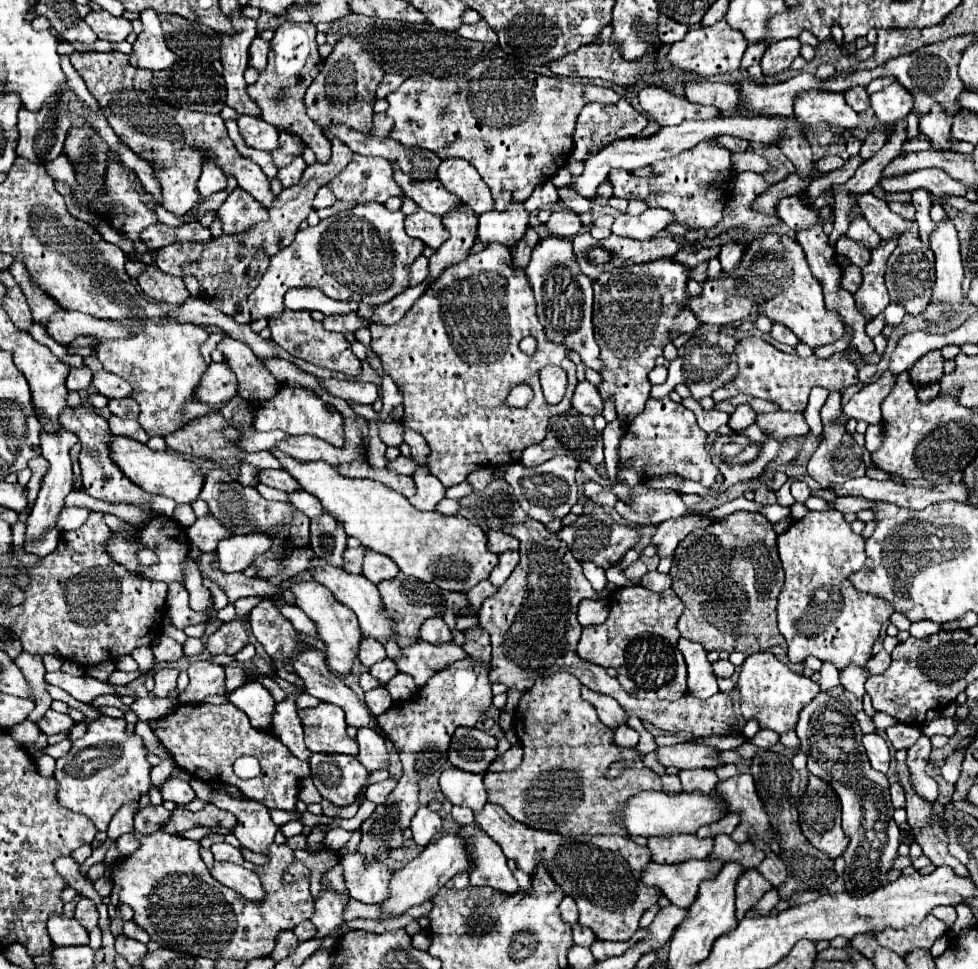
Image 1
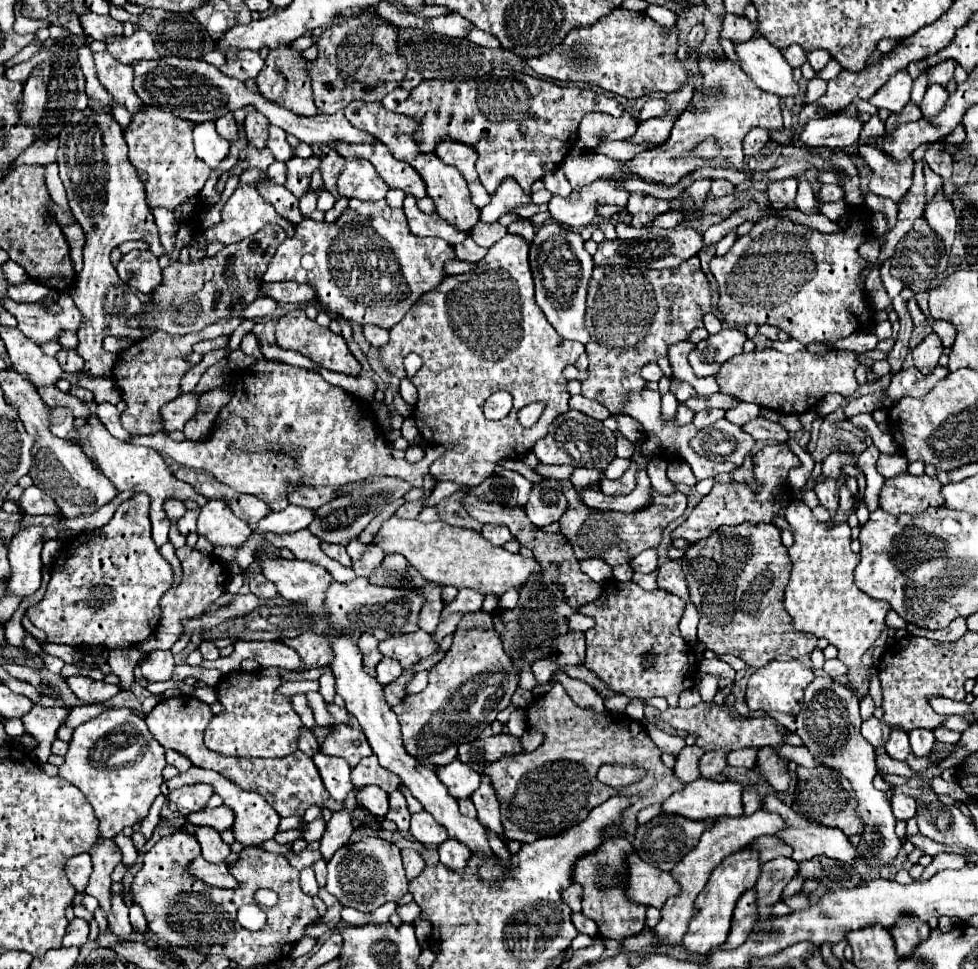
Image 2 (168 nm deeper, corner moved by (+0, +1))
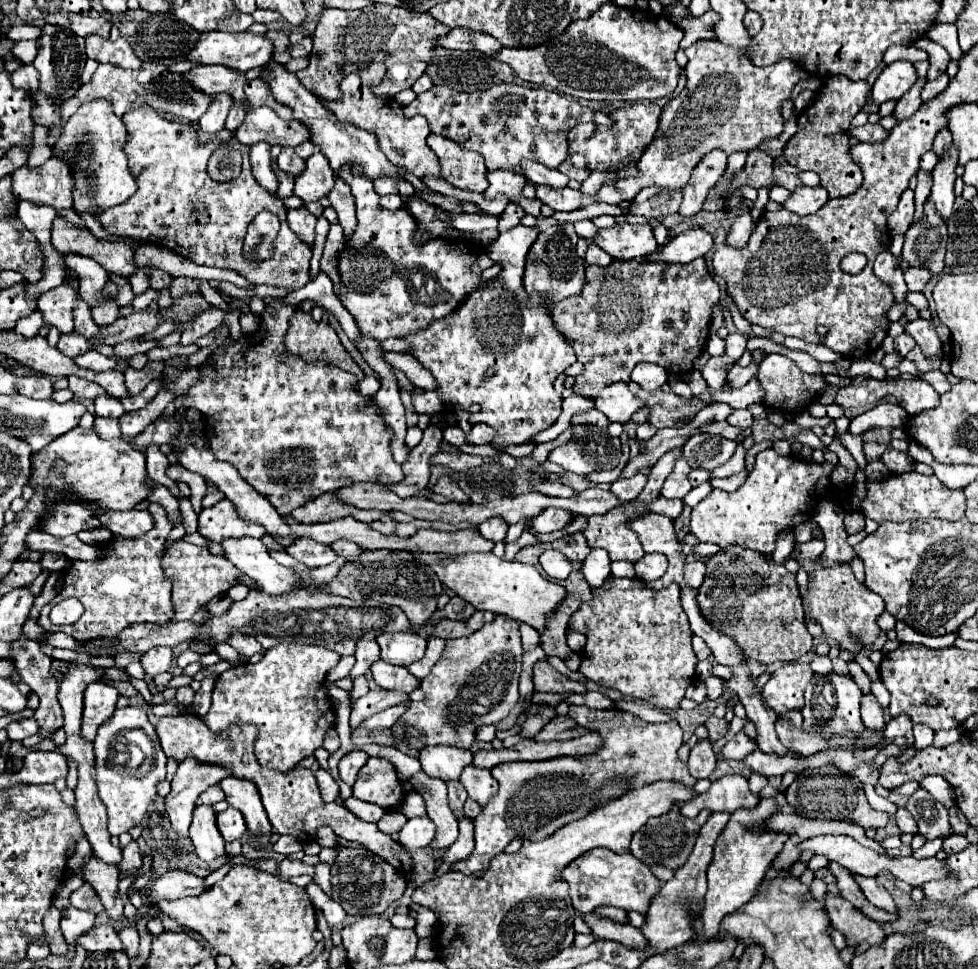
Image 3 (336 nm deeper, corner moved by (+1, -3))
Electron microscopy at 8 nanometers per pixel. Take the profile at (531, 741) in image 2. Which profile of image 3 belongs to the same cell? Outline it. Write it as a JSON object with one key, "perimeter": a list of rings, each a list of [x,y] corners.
{"perimeter":[[[555,717],[533,739],[535,741],[565,741],[565,739],[575,739],[583,733],[587,731],[575,725],[575,721],[569,721],[567,717]]]}

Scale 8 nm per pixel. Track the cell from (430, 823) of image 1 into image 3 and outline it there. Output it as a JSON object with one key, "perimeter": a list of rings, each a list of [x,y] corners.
{"perimeter":[[[427,815],[409,819],[405,827],[399,831],[399,843],[407,849],[427,847],[433,839],[435,839],[435,825]]]}

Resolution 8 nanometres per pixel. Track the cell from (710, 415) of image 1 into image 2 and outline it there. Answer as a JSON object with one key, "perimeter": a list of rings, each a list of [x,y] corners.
{"perimeter":[[[708,409],[708,411],[700,411],[694,415],[694,425],[696,429],[706,429],[710,425],[714,425],[718,419],[724,417],[724,409]]]}

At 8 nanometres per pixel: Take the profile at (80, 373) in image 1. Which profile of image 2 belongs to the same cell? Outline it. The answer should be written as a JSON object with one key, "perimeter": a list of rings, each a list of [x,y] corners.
{"perimeter":[[[62,349],[56,353],[56,359],[60,361],[62,369],[68,373],[80,373],[84,367],[82,357],[76,353],[76,349]]]}

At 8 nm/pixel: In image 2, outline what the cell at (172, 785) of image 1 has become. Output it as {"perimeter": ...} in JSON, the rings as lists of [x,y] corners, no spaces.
{"perimeter":[[[194,783],[194,785],[184,785],[184,787],[176,789],[176,791],[172,791],[168,795],[168,801],[178,807],[182,817],[186,817],[186,815],[190,815],[194,811],[204,809],[212,795],[214,795],[214,791],[212,791],[210,785]]]}

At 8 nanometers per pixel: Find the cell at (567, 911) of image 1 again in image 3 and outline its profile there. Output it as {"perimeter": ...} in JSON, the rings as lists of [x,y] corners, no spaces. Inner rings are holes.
{"perimeter":[[[609,849],[587,851],[583,857],[577,857],[573,863],[569,863],[559,879],[567,879],[569,897],[577,913],[591,913],[599,905],[613,905],[625,911],[647,915],[651,899],[661,891],[661,881],[645,863],[635,859],[631,853],[619,855]],[[639,885],[643,885],[643,889],[639,889]]]}

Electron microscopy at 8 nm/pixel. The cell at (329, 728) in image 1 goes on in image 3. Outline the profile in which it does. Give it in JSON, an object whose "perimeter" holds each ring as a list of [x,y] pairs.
{"perimeter":[[[355,749],[355,751],[347,753],[347,755],[339,761],[339,775],[341,775],[341,779],[343,779],[345,783],[353,785],[357,773],[359,773],[359,769],[361,769],[361,765],[363,765],[367,759],[369,759],[369,755],[367,755],[365,751],[361,751],[361,749]]]}

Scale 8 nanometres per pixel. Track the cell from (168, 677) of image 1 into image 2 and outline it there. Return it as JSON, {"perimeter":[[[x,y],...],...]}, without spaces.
{"perimeter":[[[152,651],[140,663],[140,669],[148,681],[168,681],[174,671],[174,655],[172,651]]]}

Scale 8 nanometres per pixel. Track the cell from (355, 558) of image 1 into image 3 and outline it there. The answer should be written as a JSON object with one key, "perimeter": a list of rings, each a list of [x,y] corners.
{"perimeter":[[[305,537],[303,541],[295,541],[295,545],[289,545],[285,551],[307,567],[323,567],[337,559],[337,553],[331,547]]]}

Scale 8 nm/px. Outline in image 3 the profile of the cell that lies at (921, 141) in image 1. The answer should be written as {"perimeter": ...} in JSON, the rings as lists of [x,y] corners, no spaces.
{"perimeter":[[[905,189],[895,213],[891,213],[887,221],[891,235],[903,235],[911,225],[911,217],[913,217],[913,191]]]}

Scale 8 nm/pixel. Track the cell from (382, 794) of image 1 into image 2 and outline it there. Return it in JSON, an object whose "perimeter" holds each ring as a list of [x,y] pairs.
{"perimeter":[[[370,785],[360,789],[356,793],[356,801],[376,817],[384,817],[388,813],[388,795],[380,787]]]}

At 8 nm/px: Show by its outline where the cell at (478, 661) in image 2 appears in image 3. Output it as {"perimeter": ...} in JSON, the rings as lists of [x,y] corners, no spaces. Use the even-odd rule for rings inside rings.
{"perimeter":[[[497,615],[493,623],[483,625],[479,631],[475,631],[467,637],[447,639],[441,659],[435,663],[431,673],[421,681],[425,699],[419,703],[409,703],[407,711],[391,727],[393,737],[403,741],[407,747],[411,747],[415,751],[419,751],[421,747],[429,747],[429,745],[449,745],[449,747],[457,747],[457,749],[471,749],[471,745],[475,741],[475,733],[481,725],[485,725],[485,723],[495,725],[495,723],[503,721],[511,713],[511,709],[517,705],[521,655],[523,655],[523,647],[521,647],[521,637],[519,637],[519,625],[515,619],[509,619],[503,615]],[[405,729],[417,729],[419,733],[423,733],[423,737],[407,739],[409,735],[405,735]]]}

